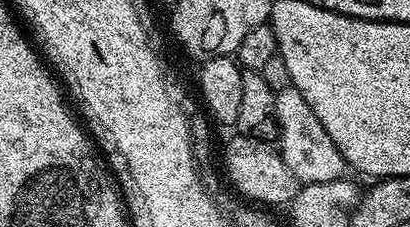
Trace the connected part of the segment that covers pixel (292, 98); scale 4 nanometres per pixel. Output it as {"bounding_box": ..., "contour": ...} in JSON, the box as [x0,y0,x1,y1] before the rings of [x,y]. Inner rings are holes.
{"bounding_box":[275,87,347,186],"contour":[[[292,87],[279,91],[275,99],[275,115],[279,130],[279,152],[283,163],[295,175],[295,179],[302,186],[315,183],[330,183],[332,180],[344,178],[347,166],[343,155],[339,155],[339,147],[331,143],[331,135],[323,131],[323,123],[311,111],[307,99],[299,95],[299,91]]]}

